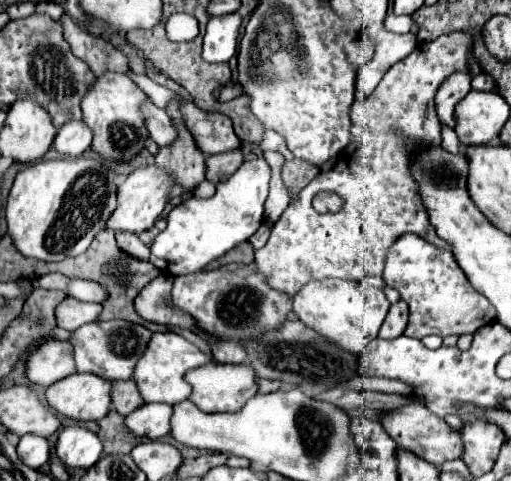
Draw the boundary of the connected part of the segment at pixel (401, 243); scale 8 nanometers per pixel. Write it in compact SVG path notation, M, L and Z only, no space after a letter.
M415 234L401 236L387 254L383 280L387 286L399 290L401 298L409 304L409 322L405 336L425 338L429 334L449 336L449 334L473 334L477 328L495 320L495 310L483 294L473 290L465 272L457 266L457 260L449 250L441 250L425 242Z

